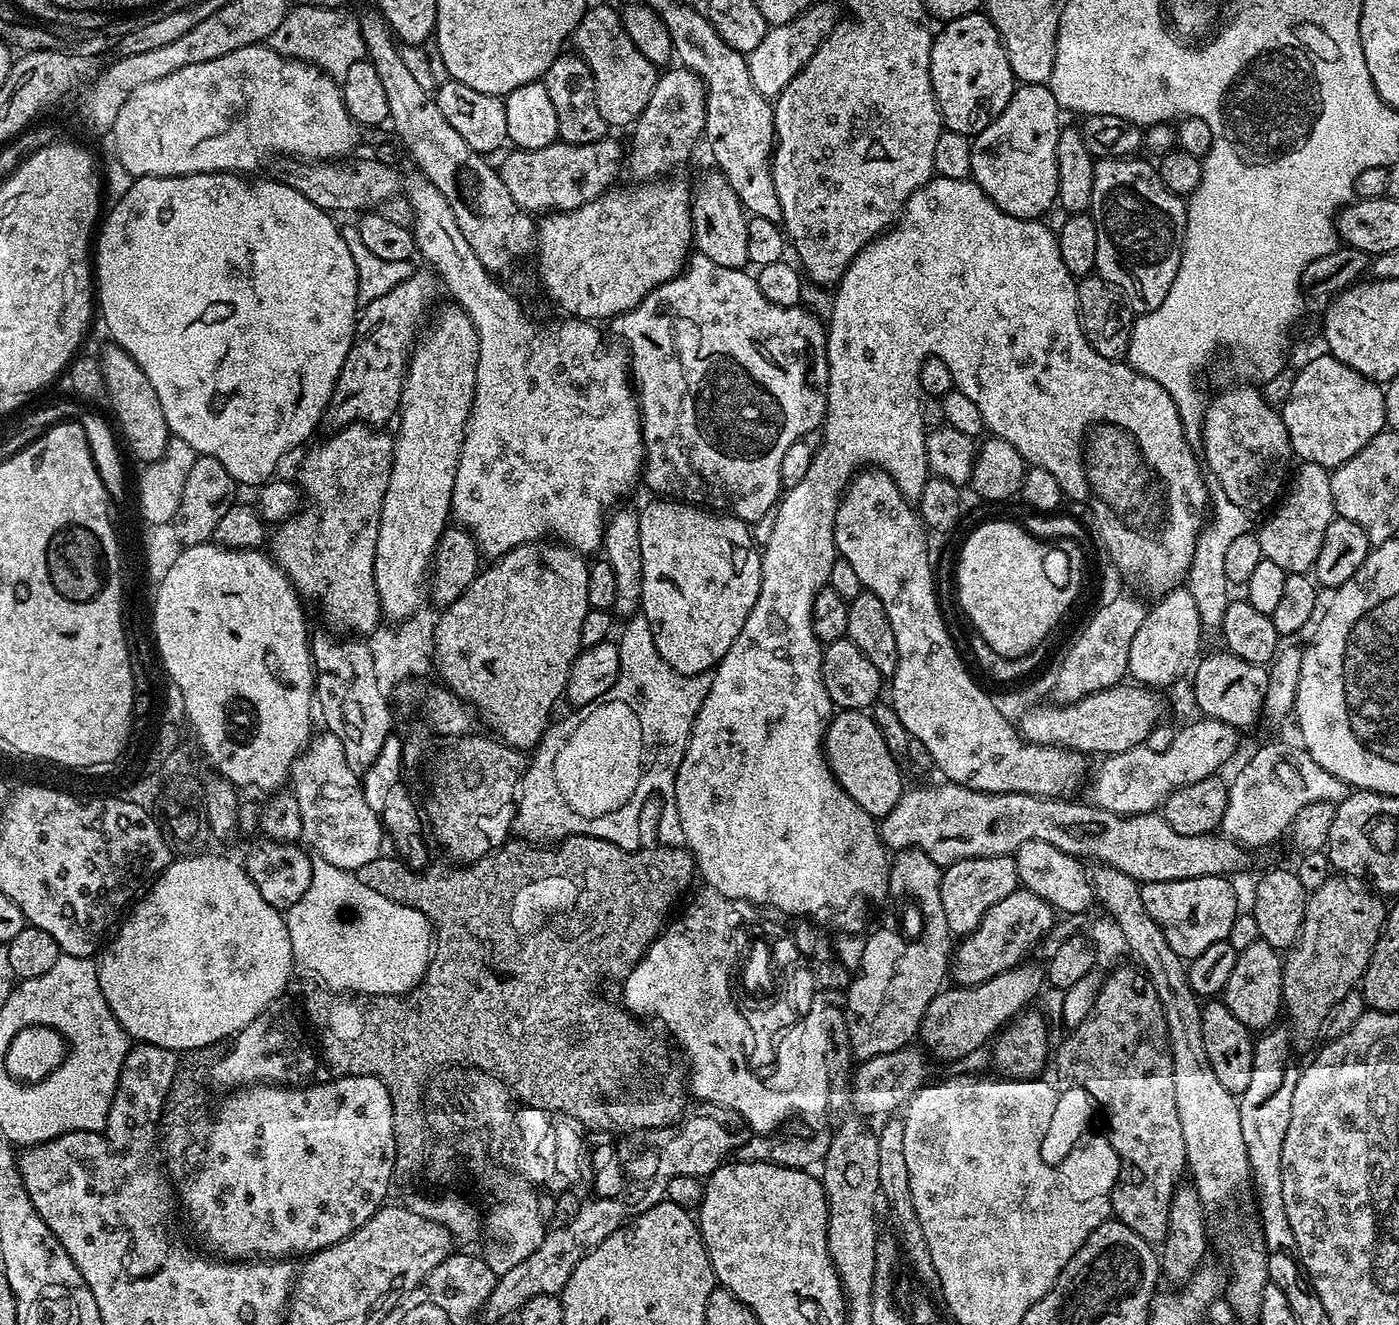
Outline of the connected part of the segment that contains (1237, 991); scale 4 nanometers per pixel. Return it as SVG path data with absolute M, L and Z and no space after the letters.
M1259 939L1239 952L1222 990L1222 1002L1250 1030L1273 1027L1281 1019L1284 1003L1284 961L1277 948Z

